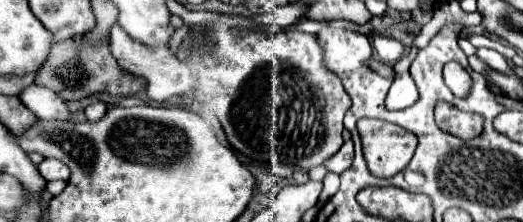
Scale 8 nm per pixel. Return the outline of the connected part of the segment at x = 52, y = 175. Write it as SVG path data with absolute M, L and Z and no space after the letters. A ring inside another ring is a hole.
M45 159L41 165L39 165L39 173L45 181L57 181L57 179L63 179L67 181L69 179L69 169L65 163L61 163L59 159Z

